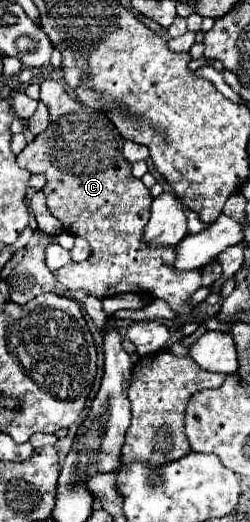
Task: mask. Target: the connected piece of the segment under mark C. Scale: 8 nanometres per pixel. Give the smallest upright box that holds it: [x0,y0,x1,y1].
[18,81,200,317]

